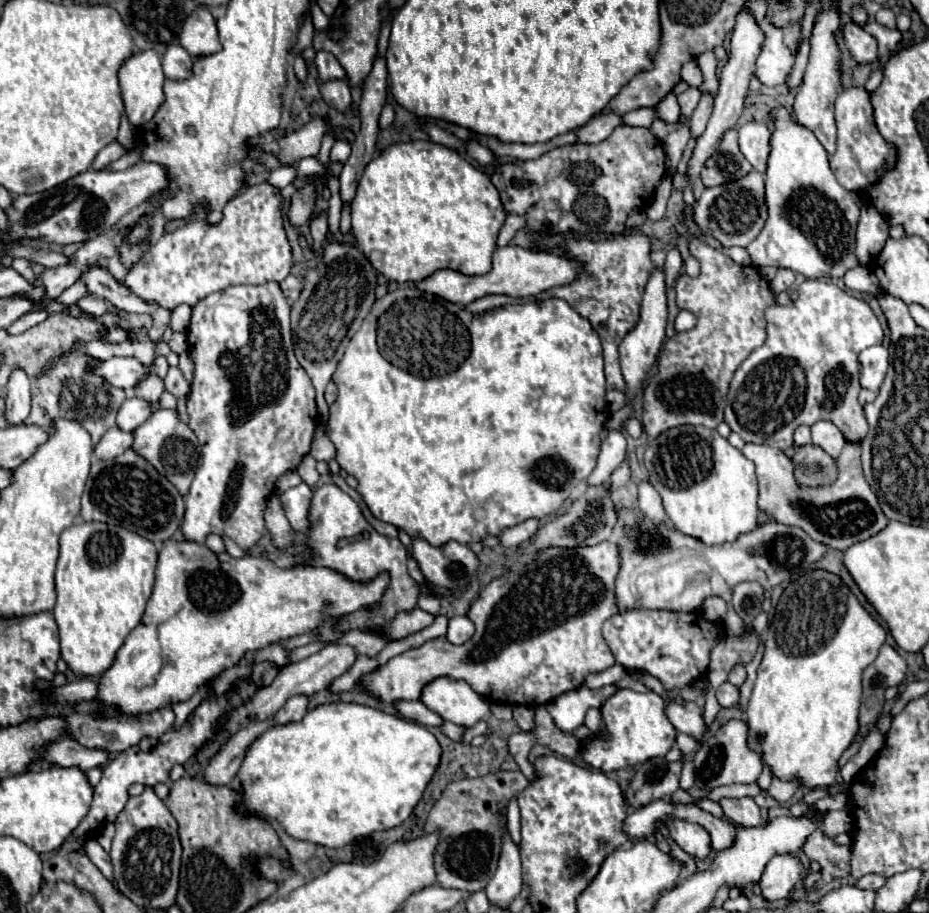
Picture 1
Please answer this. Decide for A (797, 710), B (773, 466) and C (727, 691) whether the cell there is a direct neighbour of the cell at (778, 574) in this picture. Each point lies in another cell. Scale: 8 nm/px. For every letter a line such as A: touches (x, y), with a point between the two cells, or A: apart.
A: touches (799, 575)
B: touches (802, 531)
C: apart

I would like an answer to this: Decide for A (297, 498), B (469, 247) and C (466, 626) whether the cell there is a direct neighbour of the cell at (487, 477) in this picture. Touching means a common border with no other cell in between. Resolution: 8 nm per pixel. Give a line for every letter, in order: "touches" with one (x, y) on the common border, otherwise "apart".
A: apart
B: touches (407, 282)
C: apart

